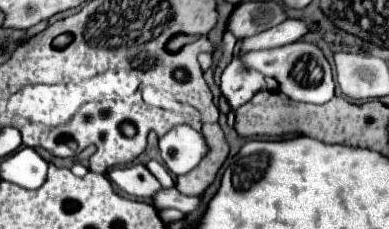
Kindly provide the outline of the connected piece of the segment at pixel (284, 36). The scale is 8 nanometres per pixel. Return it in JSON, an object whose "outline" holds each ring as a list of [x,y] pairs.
{"outline":[[[286,19],[278,27],[272,27],[268,31],[262,31],[254,37],[246,37],[242,41],[242,51],[256,51],[256,49],[274,49],[280,45],[294,43],[302,39],[310,31],[310,25],[302,19]]]}

